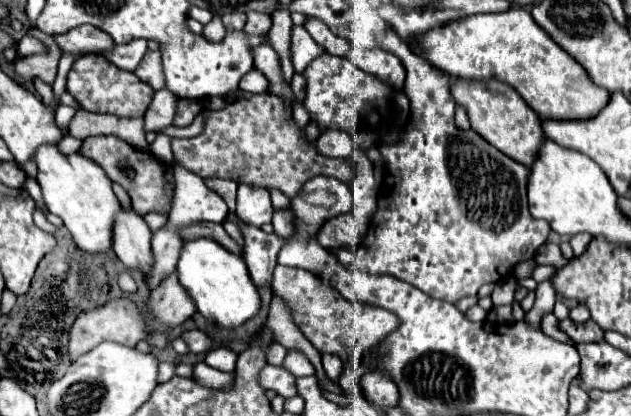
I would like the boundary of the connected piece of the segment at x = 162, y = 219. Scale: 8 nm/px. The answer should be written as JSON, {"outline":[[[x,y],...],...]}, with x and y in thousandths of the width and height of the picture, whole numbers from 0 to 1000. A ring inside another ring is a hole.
{"outline":[[[235,512],[231,522],[228,522],[228,531],[235,536],[235,546],[238,546],[238,555],[244,560],[244,555],[250,555],[254,546],[258,546],[266,526],[266,514],[258,512]]]}

